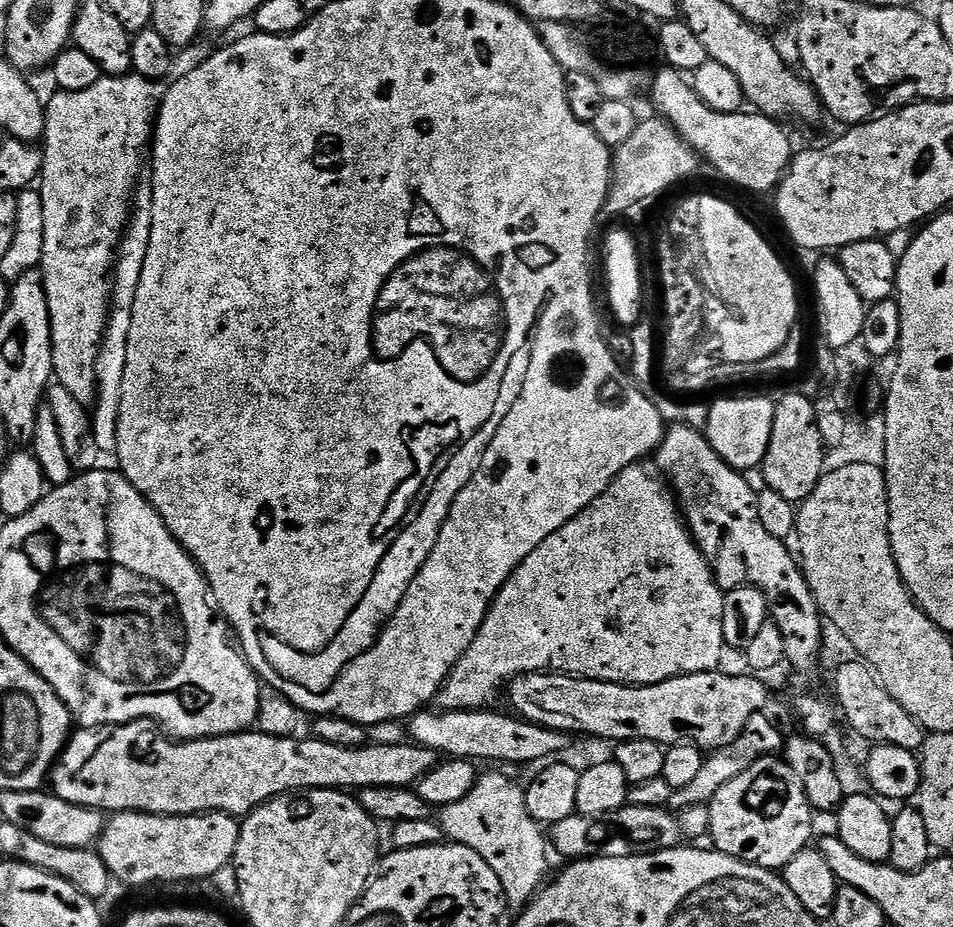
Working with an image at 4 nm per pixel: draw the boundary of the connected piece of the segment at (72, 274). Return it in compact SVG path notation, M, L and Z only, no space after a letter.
M131 73L127 77L102 76L98 83L89 90L78 92L55 91L54 96L47 101L47 130L45 132L42 152L42 167L38 191L41 194L44 208L44 242L40 272L44 277L46 302L52 327L52 371L58 384L73 395L78 403L88 413L91 420L91 433L101 454L112 454L116 451L118 438L118 414L122 398L122 378L126 366L126 346L128 331L132 321L132 307L138 290L138 282L142 274L144 259L148 253L150 230L152 229L152 186L146 177L146 153L154 134L154 119L158 108L156 96L157 85L140 75Z

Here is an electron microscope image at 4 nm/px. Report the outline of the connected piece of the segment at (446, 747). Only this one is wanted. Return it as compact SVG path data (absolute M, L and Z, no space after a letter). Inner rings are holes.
M421 710L411 717L408 732L413 741L433 753L445 752L445 757L457 760L501 760L504 764L532 764L535 760L551 761L570 745L567 732L555 732L541 724L530 724L515 715L503 716L492 710ZM436 751L436 752L435 752ZM552 756L552 759L550 759Z

